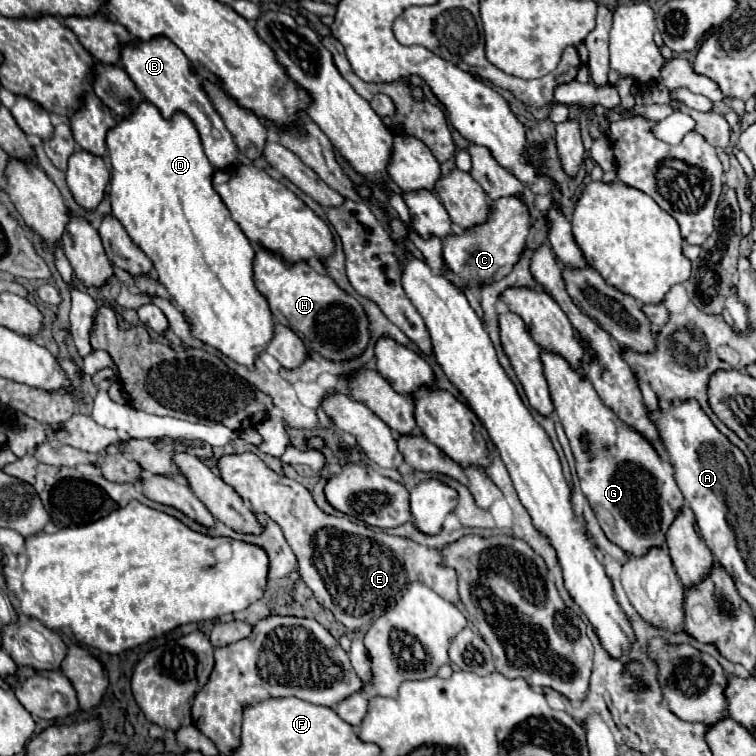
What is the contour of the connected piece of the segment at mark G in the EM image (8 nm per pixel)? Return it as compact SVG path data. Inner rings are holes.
M541 352L541 360L545 366L545 378L549 382L555 412L571 442L581 490L589 500L605 536L613 544L623 548L627 556L645 556L649 548L663 546L667 530L671 528L673 520L679 516L685 504L685 498L673 480L673 466L657 454L657 450L653 448L653 444L649 444L649 440L645 440L645 436L641 436L635 428L629 428L629 424L619 420L617 414L599 400L591 382L573 372L567 360L551 352Z

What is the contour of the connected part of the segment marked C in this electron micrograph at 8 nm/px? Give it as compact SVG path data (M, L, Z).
M513 196L495 200L491 204L491 216L483 226L475 226L463 234L453 234L443 240L443 268L439 274L447 280L453 280L461 292L465 292L465 288L479 290L485 286L485 282L501 280L517 264L529 228L531 216L523 200Z

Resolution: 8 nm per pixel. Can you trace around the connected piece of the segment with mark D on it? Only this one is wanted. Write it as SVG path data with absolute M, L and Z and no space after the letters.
M145 100L133 116L119 120L119 124L107 132L107 150L113 166L109 190L113 216L125 226L131 240L153 262L157 280L183 310L193 336L203 344L213 346L233 362L253 370L255 360L267 350L275 336L275 316L253 280L255 248L239 224L231 218L225 202L213 188L215 168L203 152L197 128L181 112L171 120L161 118L159 110Z

